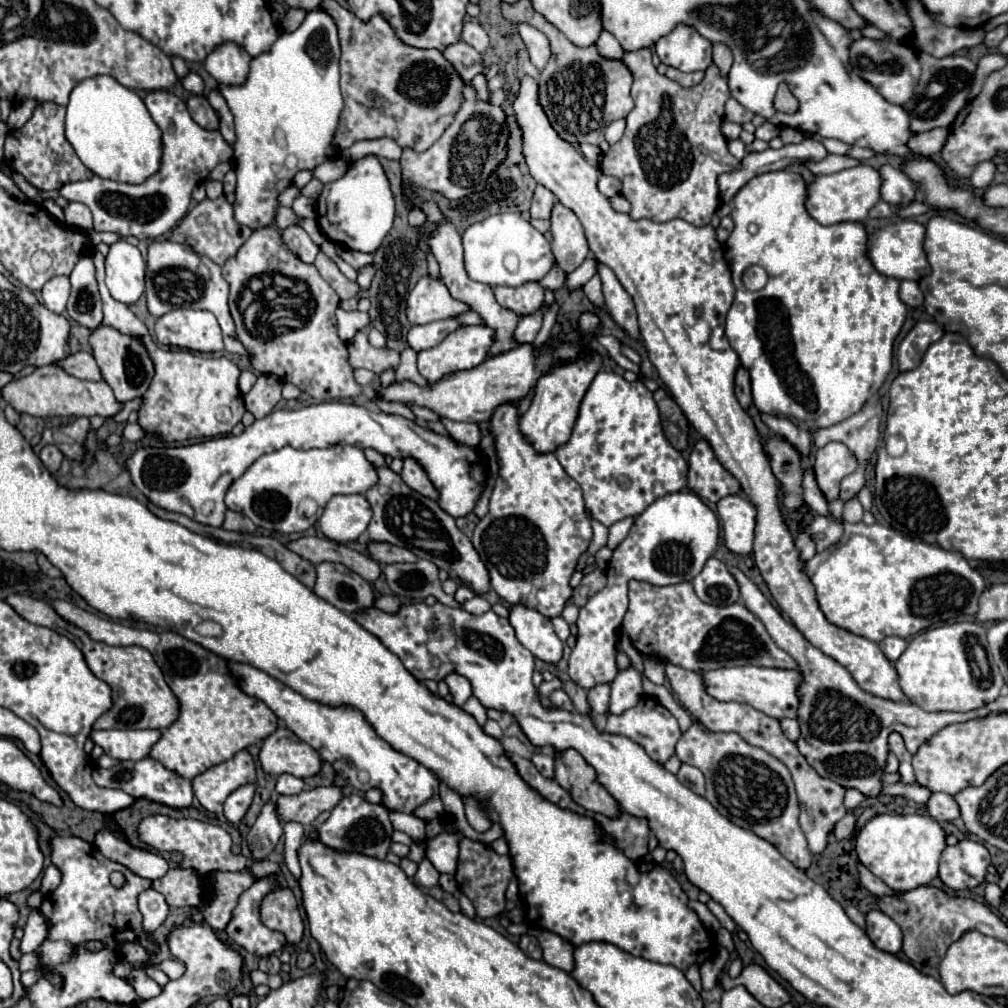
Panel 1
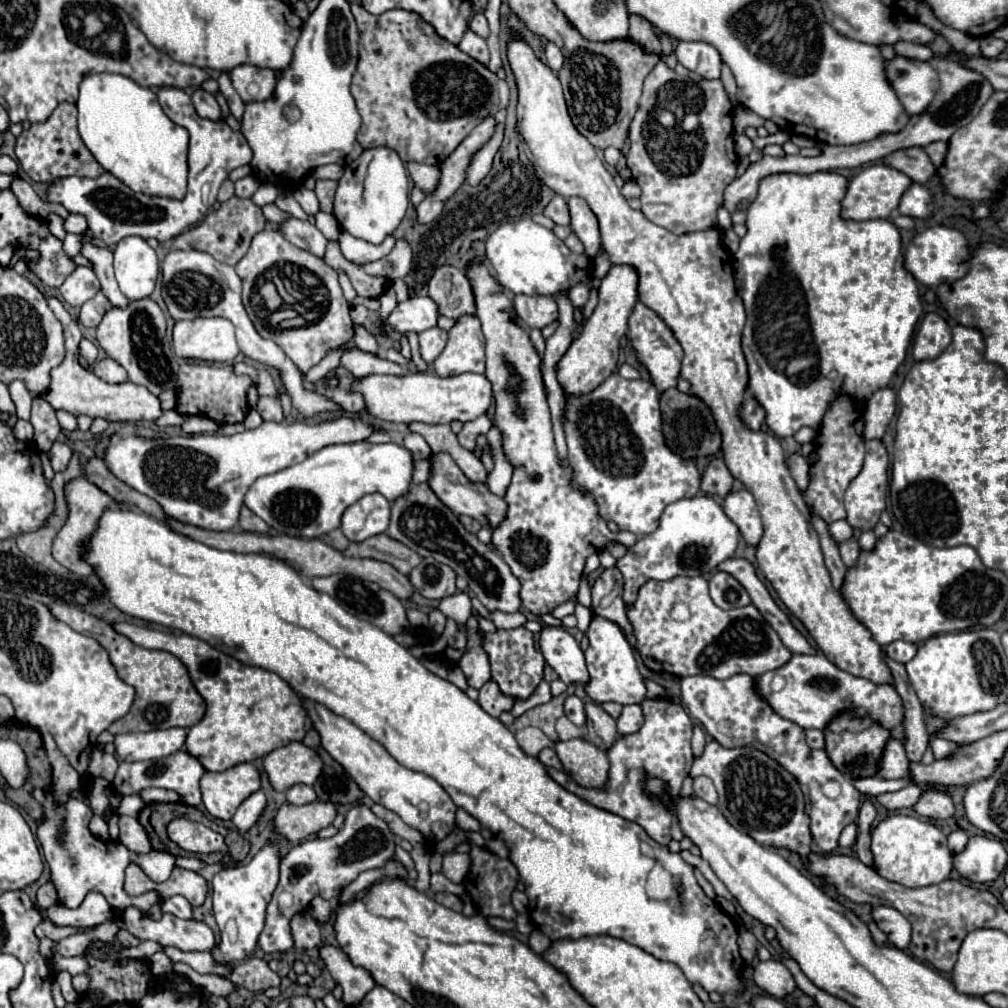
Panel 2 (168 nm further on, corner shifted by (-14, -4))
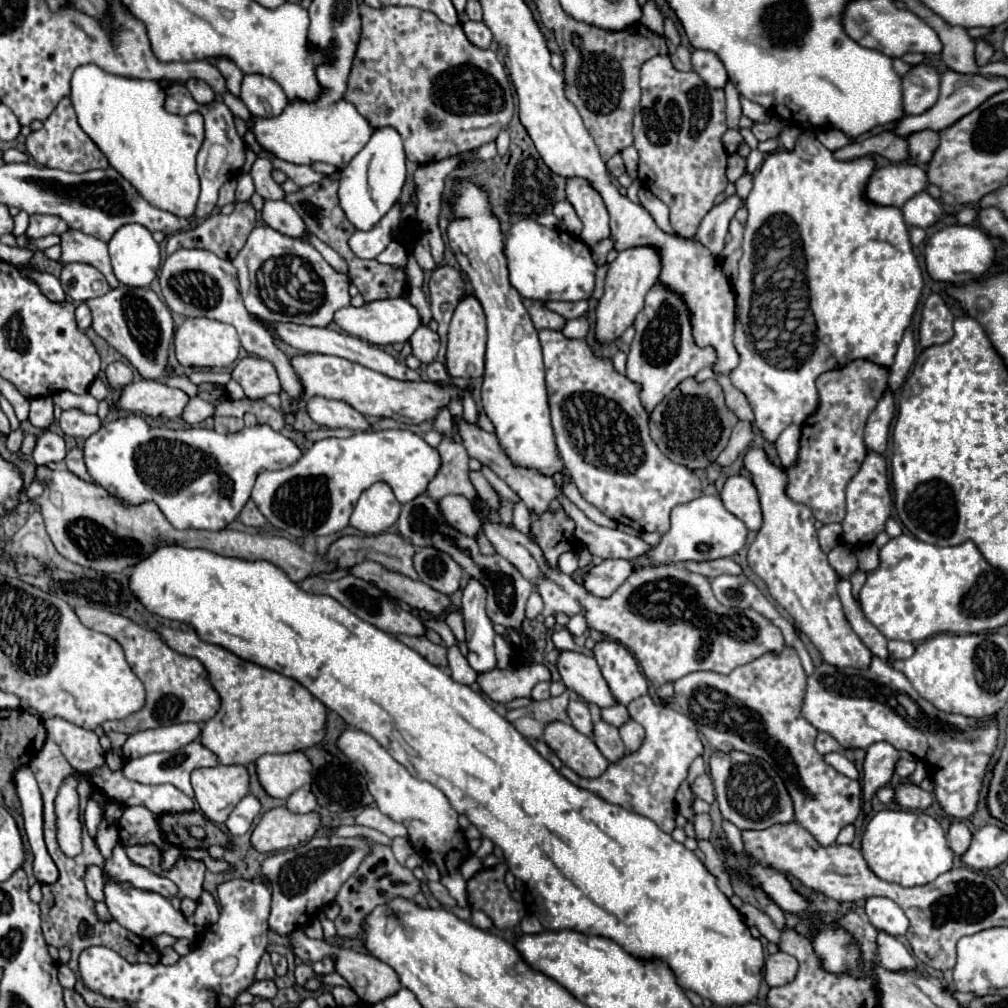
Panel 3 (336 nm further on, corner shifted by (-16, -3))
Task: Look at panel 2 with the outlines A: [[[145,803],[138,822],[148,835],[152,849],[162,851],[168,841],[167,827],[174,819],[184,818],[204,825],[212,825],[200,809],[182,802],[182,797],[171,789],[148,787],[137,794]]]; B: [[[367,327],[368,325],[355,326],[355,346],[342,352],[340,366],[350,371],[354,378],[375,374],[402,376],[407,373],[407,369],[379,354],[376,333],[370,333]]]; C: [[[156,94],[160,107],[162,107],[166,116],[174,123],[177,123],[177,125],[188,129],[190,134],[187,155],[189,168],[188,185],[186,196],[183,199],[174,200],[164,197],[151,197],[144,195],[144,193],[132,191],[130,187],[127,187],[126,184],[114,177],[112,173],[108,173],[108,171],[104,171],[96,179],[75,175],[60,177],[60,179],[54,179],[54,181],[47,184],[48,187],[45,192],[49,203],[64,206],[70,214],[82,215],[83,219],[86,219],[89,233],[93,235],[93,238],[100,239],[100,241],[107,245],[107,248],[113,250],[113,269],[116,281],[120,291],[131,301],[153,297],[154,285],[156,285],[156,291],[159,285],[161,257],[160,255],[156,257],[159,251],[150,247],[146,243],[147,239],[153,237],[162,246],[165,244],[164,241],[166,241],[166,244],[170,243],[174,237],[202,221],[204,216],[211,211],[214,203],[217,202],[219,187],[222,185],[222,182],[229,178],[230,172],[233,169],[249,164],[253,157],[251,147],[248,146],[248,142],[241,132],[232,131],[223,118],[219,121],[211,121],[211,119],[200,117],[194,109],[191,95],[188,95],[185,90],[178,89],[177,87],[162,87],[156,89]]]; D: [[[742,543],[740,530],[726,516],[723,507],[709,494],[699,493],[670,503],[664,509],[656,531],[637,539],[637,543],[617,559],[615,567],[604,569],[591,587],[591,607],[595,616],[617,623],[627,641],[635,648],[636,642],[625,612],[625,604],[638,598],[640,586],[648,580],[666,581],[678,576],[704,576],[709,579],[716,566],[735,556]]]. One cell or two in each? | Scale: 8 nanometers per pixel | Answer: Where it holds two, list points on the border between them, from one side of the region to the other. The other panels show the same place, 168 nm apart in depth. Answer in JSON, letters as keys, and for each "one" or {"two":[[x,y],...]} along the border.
{"A":{"two":[[181,802],[149,802],[145,804]]},"B":{"two":[[355,346],[357,345],[363,350],[378,354]]},"C":{"two":[[146,240],[142,236],[130,234],[124,236],[111,248]]},"D":{"two":[[615,567],[620,571],[623,580],[621,597],[624,604]]}}

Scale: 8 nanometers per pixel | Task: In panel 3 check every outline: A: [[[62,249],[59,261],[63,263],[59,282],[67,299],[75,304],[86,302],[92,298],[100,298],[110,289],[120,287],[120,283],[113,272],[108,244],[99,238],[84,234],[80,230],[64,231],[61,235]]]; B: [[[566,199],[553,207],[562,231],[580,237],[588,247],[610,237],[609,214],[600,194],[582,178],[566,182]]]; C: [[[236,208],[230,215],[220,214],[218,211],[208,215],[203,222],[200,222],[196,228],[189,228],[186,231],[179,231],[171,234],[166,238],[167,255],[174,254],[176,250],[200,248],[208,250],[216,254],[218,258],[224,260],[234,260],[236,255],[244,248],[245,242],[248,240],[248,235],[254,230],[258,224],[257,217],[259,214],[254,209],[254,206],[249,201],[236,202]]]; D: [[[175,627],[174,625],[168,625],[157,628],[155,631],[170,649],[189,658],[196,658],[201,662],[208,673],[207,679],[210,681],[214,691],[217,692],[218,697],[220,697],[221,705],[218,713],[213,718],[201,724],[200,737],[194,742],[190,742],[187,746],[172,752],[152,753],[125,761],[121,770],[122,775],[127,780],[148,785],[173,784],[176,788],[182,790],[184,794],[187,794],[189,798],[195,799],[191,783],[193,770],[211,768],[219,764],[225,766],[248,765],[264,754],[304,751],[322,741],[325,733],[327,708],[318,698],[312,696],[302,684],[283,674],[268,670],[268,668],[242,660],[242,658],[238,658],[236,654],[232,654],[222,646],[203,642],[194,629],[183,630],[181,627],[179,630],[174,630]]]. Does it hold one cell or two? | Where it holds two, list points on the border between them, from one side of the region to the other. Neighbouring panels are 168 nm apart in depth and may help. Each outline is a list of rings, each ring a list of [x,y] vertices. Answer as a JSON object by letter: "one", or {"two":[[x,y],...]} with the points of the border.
{"A":{"two":[[63,264],[85,262],[93,265],[103,275],[110,288]]},"B":{"two":[[566,198],[582,224],[579,236]]},"C":"one","D":{"two":[[199,739],[215,755],[219,763]]}}

